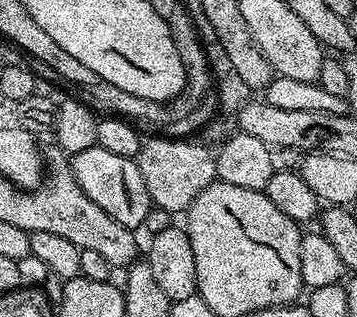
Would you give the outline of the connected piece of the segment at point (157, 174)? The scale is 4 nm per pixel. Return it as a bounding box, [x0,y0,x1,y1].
[134,136,217,216]

